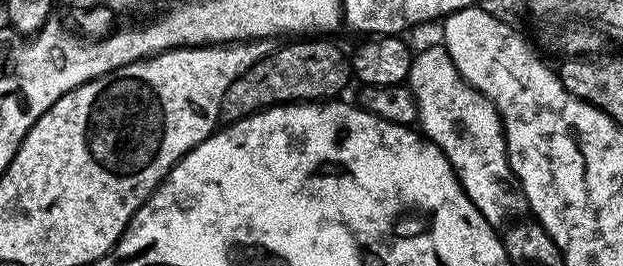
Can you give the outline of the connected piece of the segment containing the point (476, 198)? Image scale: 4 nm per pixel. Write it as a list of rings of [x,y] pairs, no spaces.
[[[435,42],[432,48],[423,48],[412,55],[405,83],[411,89],[419,107],[417,124],[422,135],[432,140],[443,151],[459,178],[460,186],[471,199],[471,204],[477,206],[477,210],[481,210],[481,214],[490,224],[496,226],[502,225],[508,218],[518,217],[520,215],[518,212],[527,208],[527,199],[519,188],[519,179],[515,177],[509,166],[503,120],[499,116],[499,111],[493,106],[493,102],[489,102],[489,98],[485,98],[476,88],[463,81],[457,66],[453,66],[453,58],[449,58],[447,49],[439,42]]]

